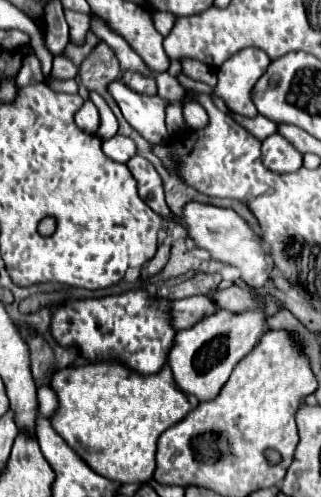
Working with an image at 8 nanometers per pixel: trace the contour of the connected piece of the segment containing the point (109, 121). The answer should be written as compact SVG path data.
M90 93L90 99L92 99L92 103L98 107L98 113L100 113L100 125L98 125L96 135L98 135L100 139L110 139L110 137L116 135L116 131L118 131L118 121L116 121L114 113L110 111L110 107L104 103L104 99L102 99L102 97L96 97L96 95L98 95L98 93Z

